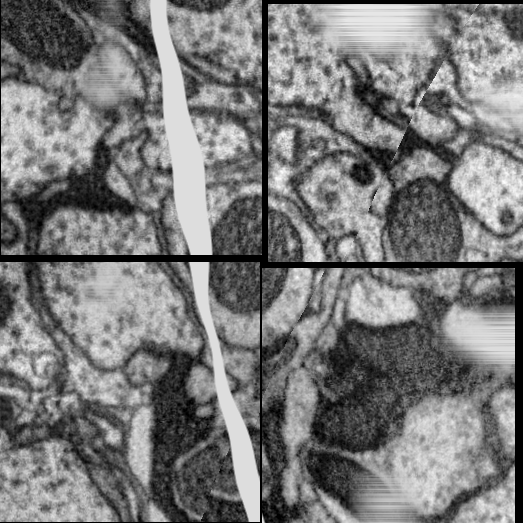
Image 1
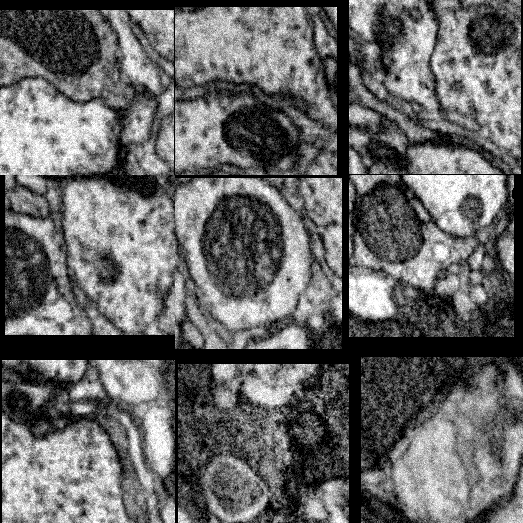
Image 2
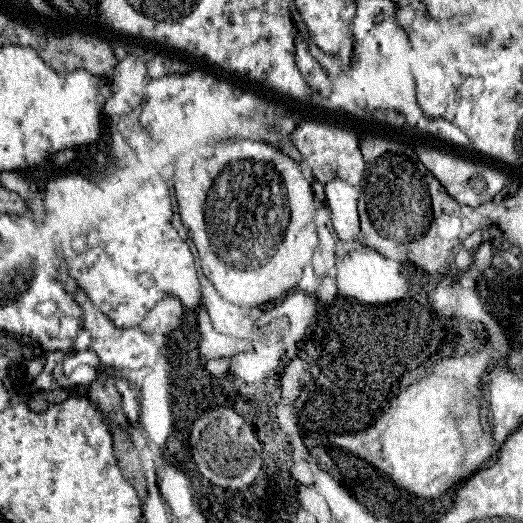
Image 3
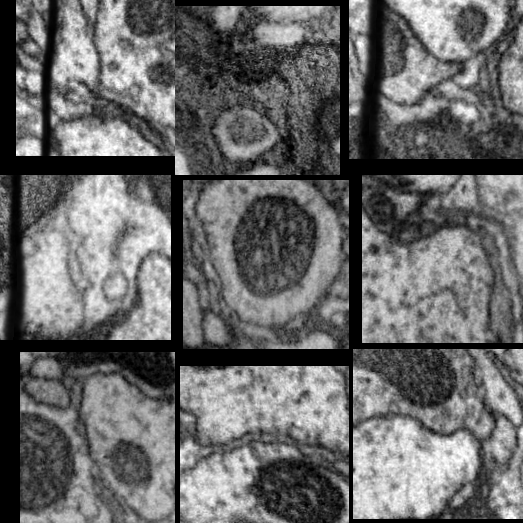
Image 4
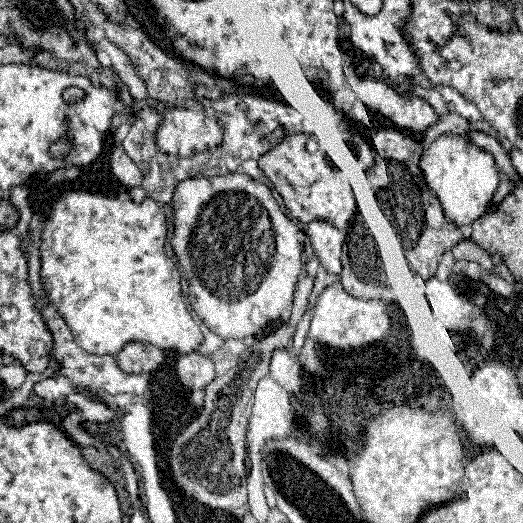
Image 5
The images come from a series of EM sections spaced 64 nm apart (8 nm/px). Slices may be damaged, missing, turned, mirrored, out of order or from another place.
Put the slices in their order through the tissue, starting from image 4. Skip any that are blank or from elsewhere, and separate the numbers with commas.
4, 2, 3, 1, 5

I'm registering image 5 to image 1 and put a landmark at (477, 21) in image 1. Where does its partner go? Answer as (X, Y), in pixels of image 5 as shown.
(449, 2)

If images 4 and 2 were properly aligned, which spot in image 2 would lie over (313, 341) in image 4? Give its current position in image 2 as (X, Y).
(286, 339)

